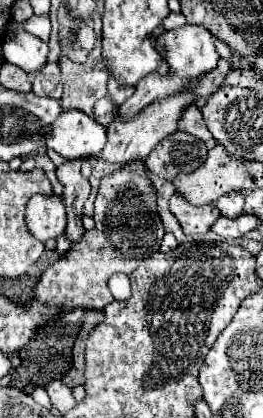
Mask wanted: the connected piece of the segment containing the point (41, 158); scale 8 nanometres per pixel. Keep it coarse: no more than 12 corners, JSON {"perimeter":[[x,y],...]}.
{"perimeter":[[36,153],[24,159],[22,171],[34,167],[44,169],[54,193],[62,193],[62,183],[56,177],[56,167],[46,153]]}

